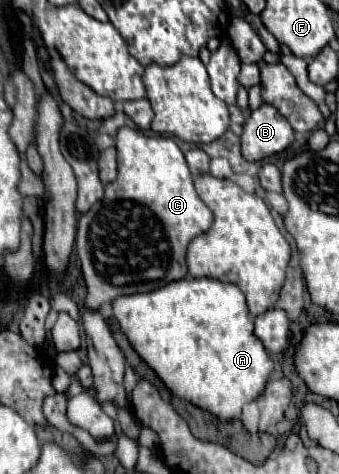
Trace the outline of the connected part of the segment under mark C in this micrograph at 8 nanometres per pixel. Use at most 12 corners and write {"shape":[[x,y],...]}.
{"shape":[[121,127],[81,215],[95,305],[187,275],[213,213],[171,137]]}

